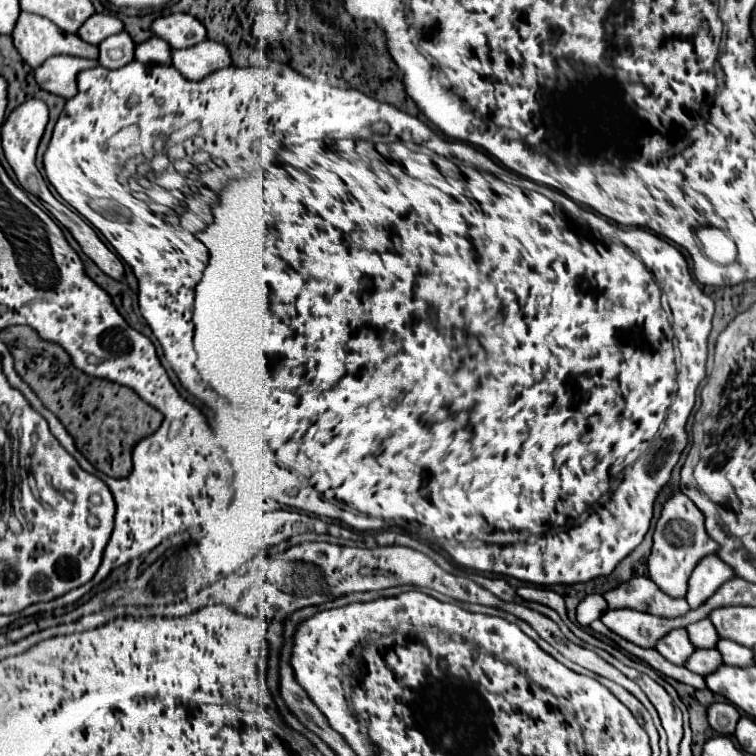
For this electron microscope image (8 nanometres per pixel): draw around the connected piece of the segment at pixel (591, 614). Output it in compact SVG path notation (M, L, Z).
M587 595L579 607L577 607L577 621L583 627L589 627L595 619L601 619L601 615L607 611L607 601L603 595Z

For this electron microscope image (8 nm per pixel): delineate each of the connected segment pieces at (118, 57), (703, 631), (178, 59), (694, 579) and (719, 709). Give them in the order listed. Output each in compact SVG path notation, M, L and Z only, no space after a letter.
M127 31L107 37L99 43L99 63L107 69L119 69L135 59L135 41Z
M709 619L689 625L687 631L689 631L689 639L693 639L693 645L699 649L711 649L719 641L719 633Z
M203 41L187 49L173 49L171 63L177 67L185 79L201 81L209 73L215 73L231 65L231 55L227 45L217 41Z
M717 555L701 559L689 579L689 593L685 597L687 603L691 605L691 609L701 607L723 583L727 583L733 577L735 577L733 567L729 567Z
M713 703L709 707L707 715L709 715L711 727L715 731L723 733L723 735L733 735L735 727L737 727L737 723L741 719L741 713L731 703Z

